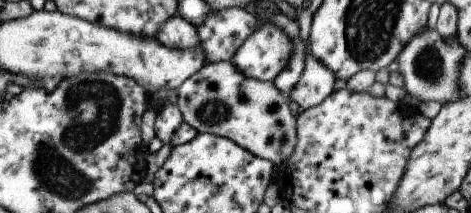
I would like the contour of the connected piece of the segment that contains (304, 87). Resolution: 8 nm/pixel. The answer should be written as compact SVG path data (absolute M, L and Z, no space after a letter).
M306 51L303 59L305 63L300 78L286 98L307 109L320 104L334 91L336 78L328 68L315 59L312 52Z

